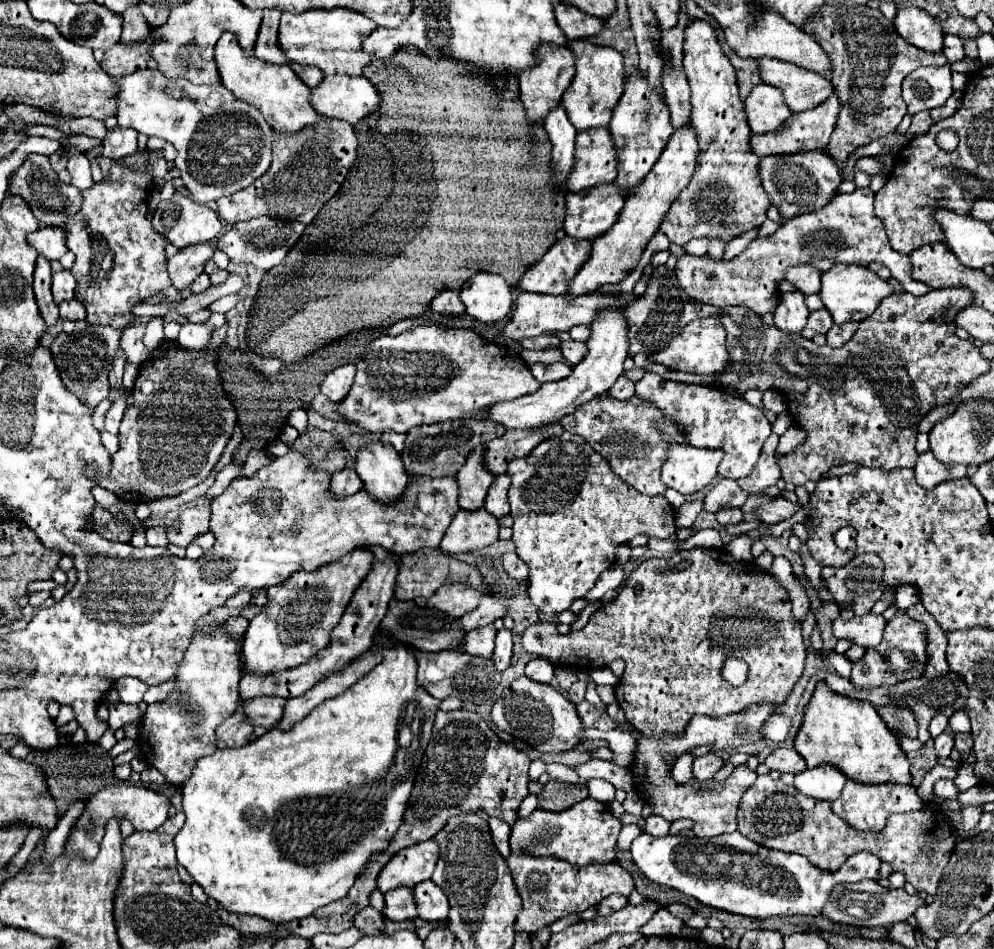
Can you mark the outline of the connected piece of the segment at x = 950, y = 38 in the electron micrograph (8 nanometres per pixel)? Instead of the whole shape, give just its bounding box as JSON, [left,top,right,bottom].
[943,35,965,63]

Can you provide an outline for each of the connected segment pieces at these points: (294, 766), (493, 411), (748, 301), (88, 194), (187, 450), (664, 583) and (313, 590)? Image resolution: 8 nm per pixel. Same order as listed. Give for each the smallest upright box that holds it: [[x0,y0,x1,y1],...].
[[175,645,441,923],[489,309,629,429],[675,189,931,315],[67,161,171,331],[99,347,237,503],[523,547,807,737],[241,547,373,675]]

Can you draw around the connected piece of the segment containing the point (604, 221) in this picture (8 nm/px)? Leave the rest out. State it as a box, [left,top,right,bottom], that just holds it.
[563,183,625,239]

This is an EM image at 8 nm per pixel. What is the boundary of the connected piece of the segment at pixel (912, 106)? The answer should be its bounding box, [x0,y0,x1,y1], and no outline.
[903,67,951,115]

